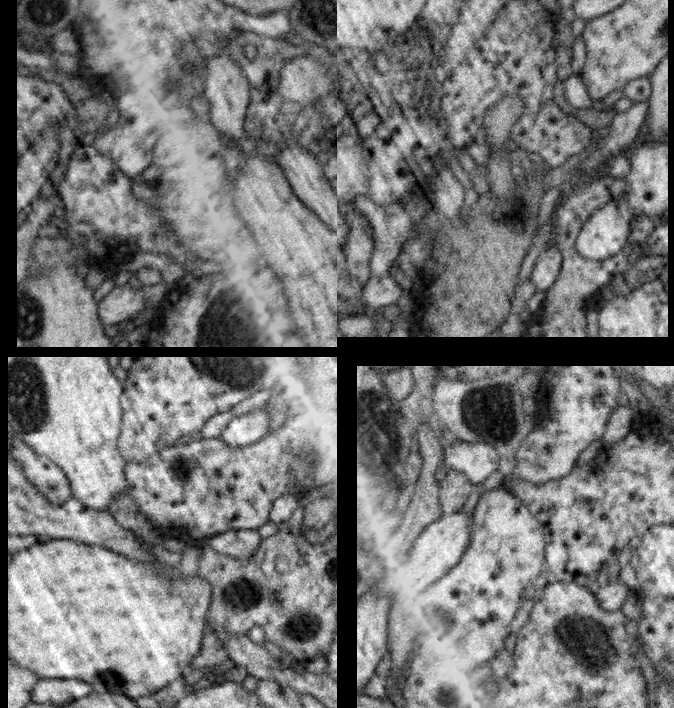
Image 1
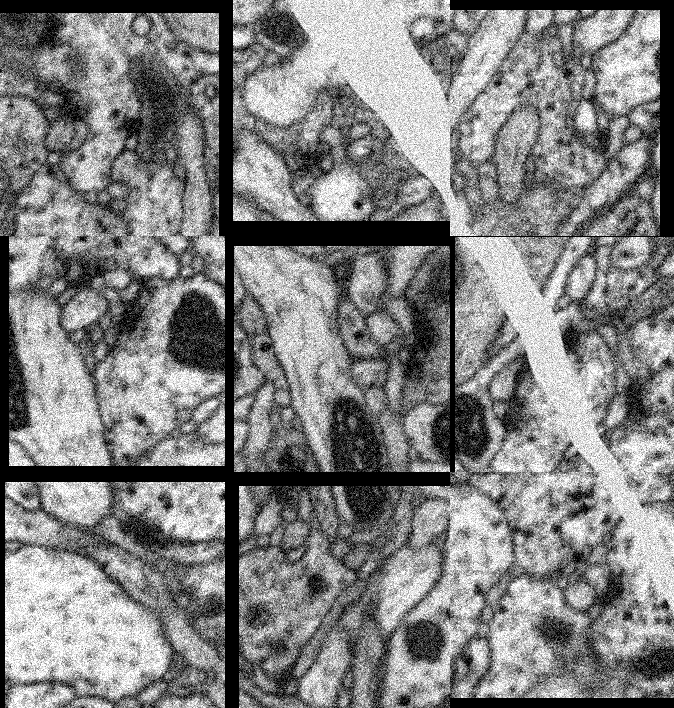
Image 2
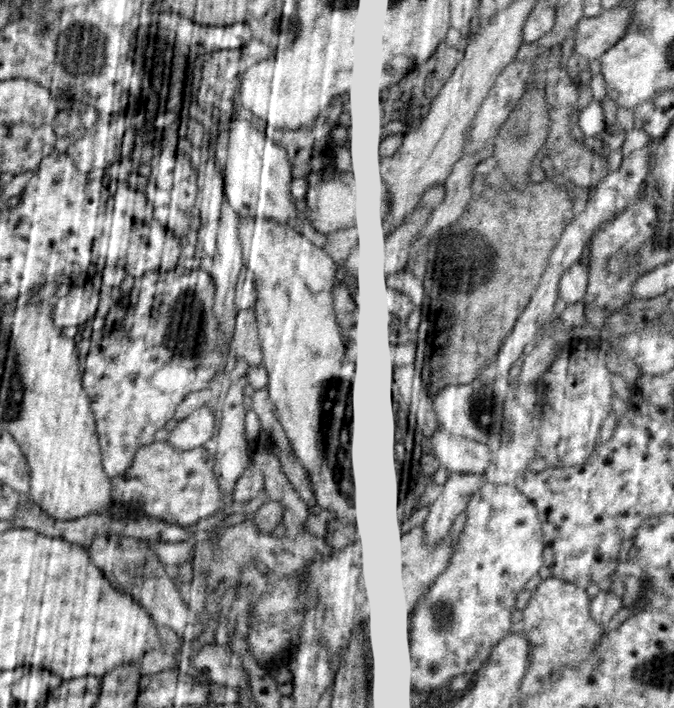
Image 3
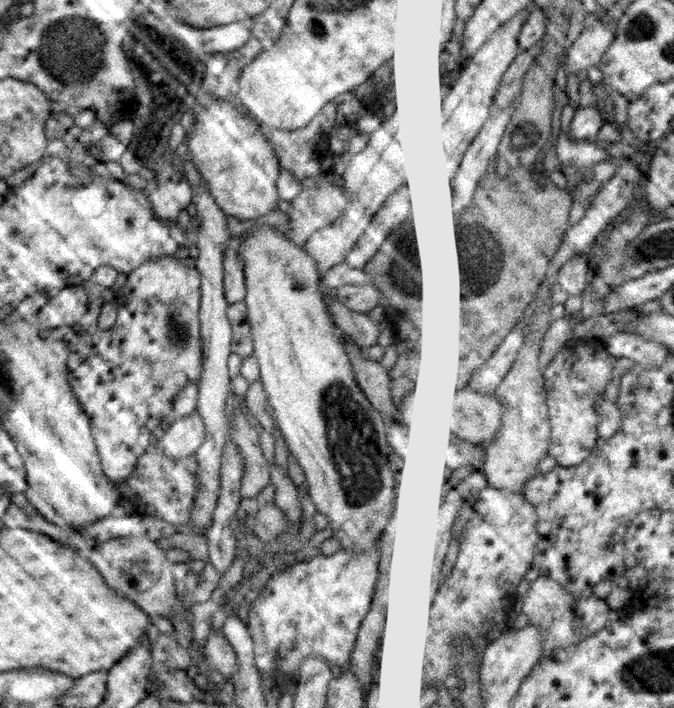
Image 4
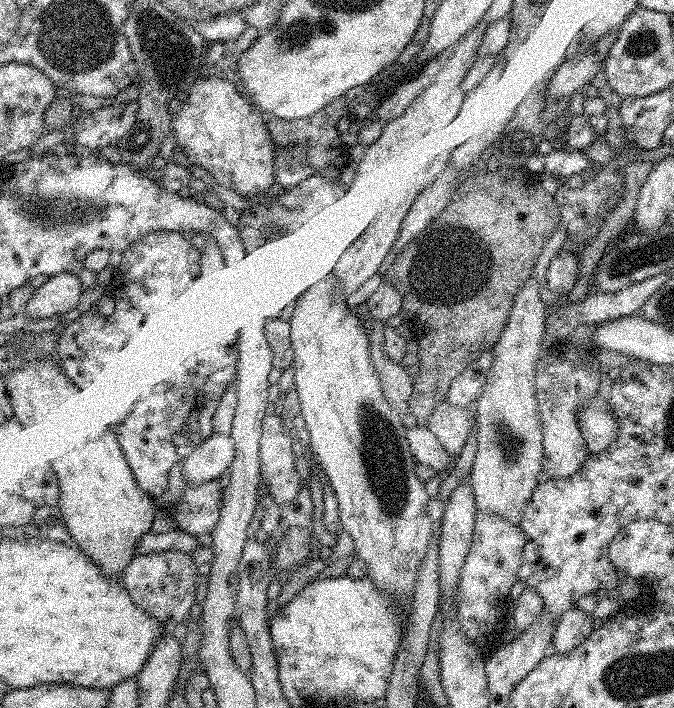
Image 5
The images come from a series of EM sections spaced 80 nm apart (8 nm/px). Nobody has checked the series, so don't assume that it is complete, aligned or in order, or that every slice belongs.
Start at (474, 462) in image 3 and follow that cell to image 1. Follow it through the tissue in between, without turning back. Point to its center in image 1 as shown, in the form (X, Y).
(476, 461)

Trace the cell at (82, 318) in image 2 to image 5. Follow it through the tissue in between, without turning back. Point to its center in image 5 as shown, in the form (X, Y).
(61, 294)

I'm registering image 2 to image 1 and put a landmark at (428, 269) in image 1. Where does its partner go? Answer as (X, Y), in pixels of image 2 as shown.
(433, 312)

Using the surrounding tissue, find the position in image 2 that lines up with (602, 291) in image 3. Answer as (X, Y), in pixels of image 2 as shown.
(610, 279)

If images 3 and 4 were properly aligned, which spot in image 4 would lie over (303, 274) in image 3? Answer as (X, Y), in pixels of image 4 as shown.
(292, 273)

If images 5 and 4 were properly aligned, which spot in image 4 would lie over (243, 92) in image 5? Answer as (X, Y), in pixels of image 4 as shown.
(240, 104)

